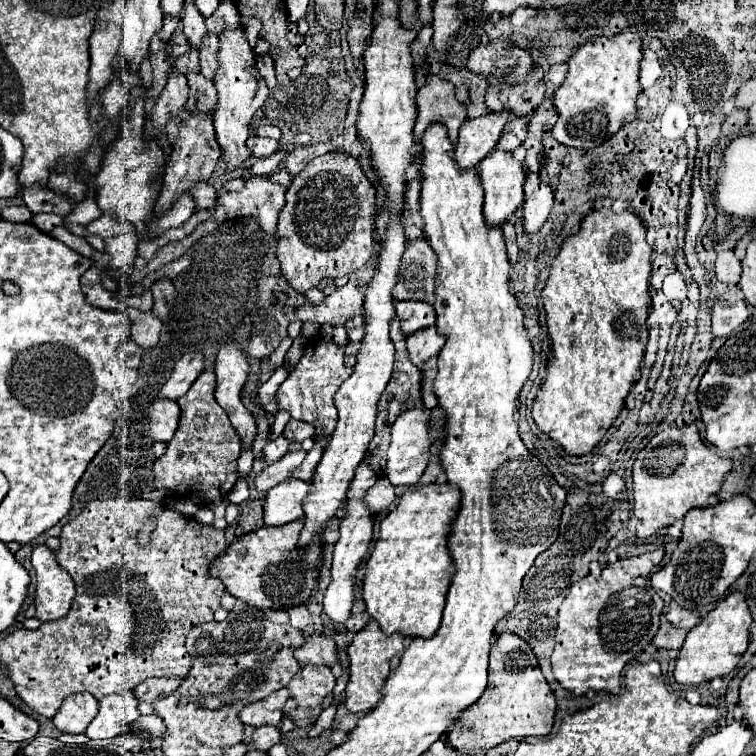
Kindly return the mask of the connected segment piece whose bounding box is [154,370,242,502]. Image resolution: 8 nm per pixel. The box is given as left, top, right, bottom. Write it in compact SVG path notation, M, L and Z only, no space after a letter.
M204 370L190 390L176 400L182 408L182 418L174 438L168 442L166 454L154 464L156 488L166 488L172 492L196 492L192 498L198 502L210 502L234 488L238 480L236 460L240 456L242 444L228 420L228 414L214 400L214 388L214 372Z

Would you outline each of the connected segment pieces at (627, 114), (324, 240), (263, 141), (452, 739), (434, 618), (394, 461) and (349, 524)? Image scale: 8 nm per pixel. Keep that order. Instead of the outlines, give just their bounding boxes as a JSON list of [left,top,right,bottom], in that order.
[[552,30,642,150],[278,152,376,294],[246,136,280,158],[446,634,556,754],[362,484,460,636],[386,402,432,486],[324,460,376,624]]

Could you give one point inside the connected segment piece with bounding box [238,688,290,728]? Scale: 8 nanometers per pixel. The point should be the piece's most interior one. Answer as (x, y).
(268, 711)

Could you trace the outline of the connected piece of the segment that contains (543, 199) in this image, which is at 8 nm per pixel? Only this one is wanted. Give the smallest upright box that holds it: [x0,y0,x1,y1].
[524,176,554,234]

